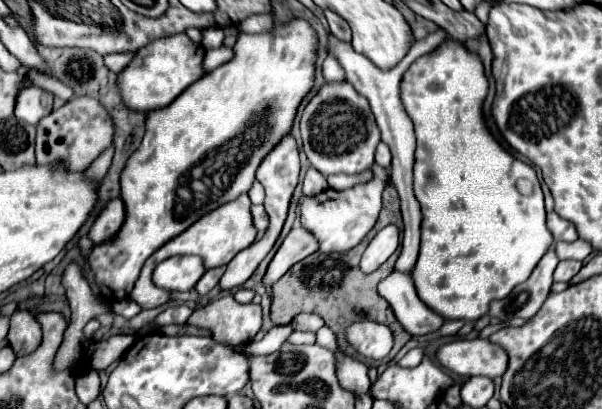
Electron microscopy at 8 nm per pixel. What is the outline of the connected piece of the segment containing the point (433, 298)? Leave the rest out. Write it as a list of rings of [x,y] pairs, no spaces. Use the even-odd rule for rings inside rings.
[[[442,42],[438,46],[438,50],[434,50],[432,54],[424,56],[424,58],[418,58],[410,68],[408,68],[408,74],[404,76],[404,90],[402,90],[402,98],[404,98],[404,108],[408,112],[408,116],[412,118],[414,122],[414,130],[416,130],[416,162],[414,162],[414,196],[416,200],[420,202],[420,210],[422,210],[422,240],[420,240],[420,256],[418,256],[418,262],[416,262],[416,268],[412,272],[412,278],[414,278],[414,284],[416,284],[416,290],[418,290],[418,296],[420,300],[436,310],[436,314],[440,314],[442,318],[446,320],[478,320],[480,316],[484,316],[488,312],[488,304],[492,300],[502,300],[506,298],[514,286],[522,284],[524,280],[528,280],[528,276],[532,274],[534,266],[540,262],[540,258],[552,248],[554,244],[554,238],[550,234],[550,230],[546,228],[546,210],[544,210],[544,194],[542,194],[542,186],[538,182],[538,176],[536,176],[536,170],[514,158],[512,154],[508,154],[494,138],[492,134],[488,132],[484,120],[482,120],[482,102],[486,98],[486,92],[488,92],[488,80],[484,76],[484,68],[482,68],[482,62],[478,60],[478,56],[470,54],[464,44],[460,42]],[[518,178],[526,178],[534,190],[524,196],[518,192],[516,188],[516,182]]]

